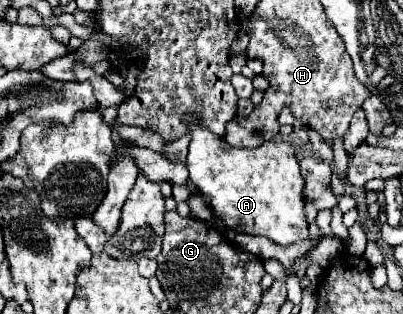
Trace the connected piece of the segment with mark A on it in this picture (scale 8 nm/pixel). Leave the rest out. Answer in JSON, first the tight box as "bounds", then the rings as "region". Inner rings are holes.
{"bounds":[186,115,308,245],"region":[[[186,115],[186,127],[192,137],[186,159],[190,181],[212,199],[216,217],[240,233],[264,235],[278,245],[290,245],[308,237],[302,201],[304,179],[292,145],[264,141],[254,149],[232,147],[222,137],[212,135],[196,115]]]}

